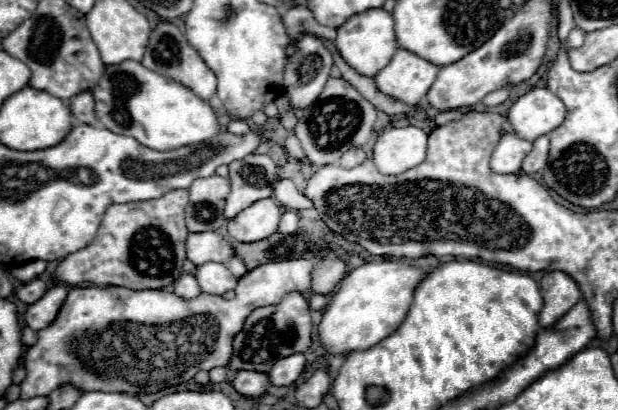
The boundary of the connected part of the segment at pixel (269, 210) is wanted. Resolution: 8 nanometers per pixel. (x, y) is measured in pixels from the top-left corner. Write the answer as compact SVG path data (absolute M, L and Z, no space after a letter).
M259 200L229 220L229 236L237 242L257 242L269 238L277 232L281 214L283 208L277 204L277 200Z

